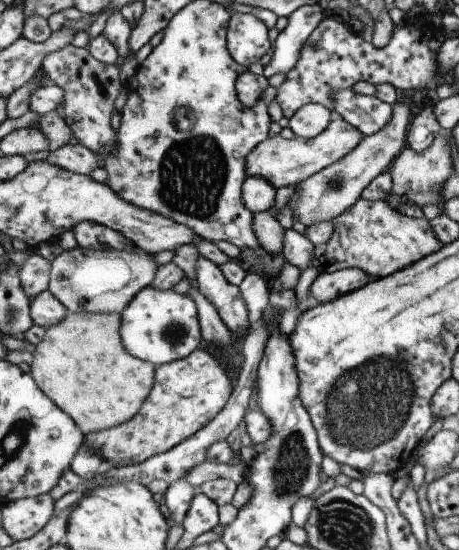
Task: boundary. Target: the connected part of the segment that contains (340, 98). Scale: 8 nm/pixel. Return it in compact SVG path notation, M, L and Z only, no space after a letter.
M337 88L332 93L332 109L364 136L379 131L387 122L394 120L391 105L375 96L352 93L351 88Z

